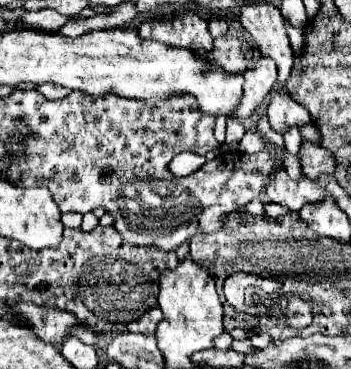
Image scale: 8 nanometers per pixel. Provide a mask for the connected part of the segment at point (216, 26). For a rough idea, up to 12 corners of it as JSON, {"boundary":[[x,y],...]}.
{"boundary":[[221,18],[208,22],[213,39],[225,35],[228,24]]}

